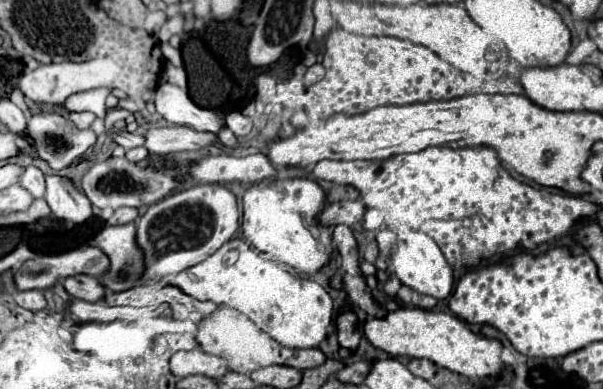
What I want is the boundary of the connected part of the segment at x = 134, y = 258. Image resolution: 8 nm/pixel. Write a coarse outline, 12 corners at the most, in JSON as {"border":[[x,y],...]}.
{"border":[[133,222],[105,226],[91,244],[111,258],[99,278],[121,292],[143,272]]}

